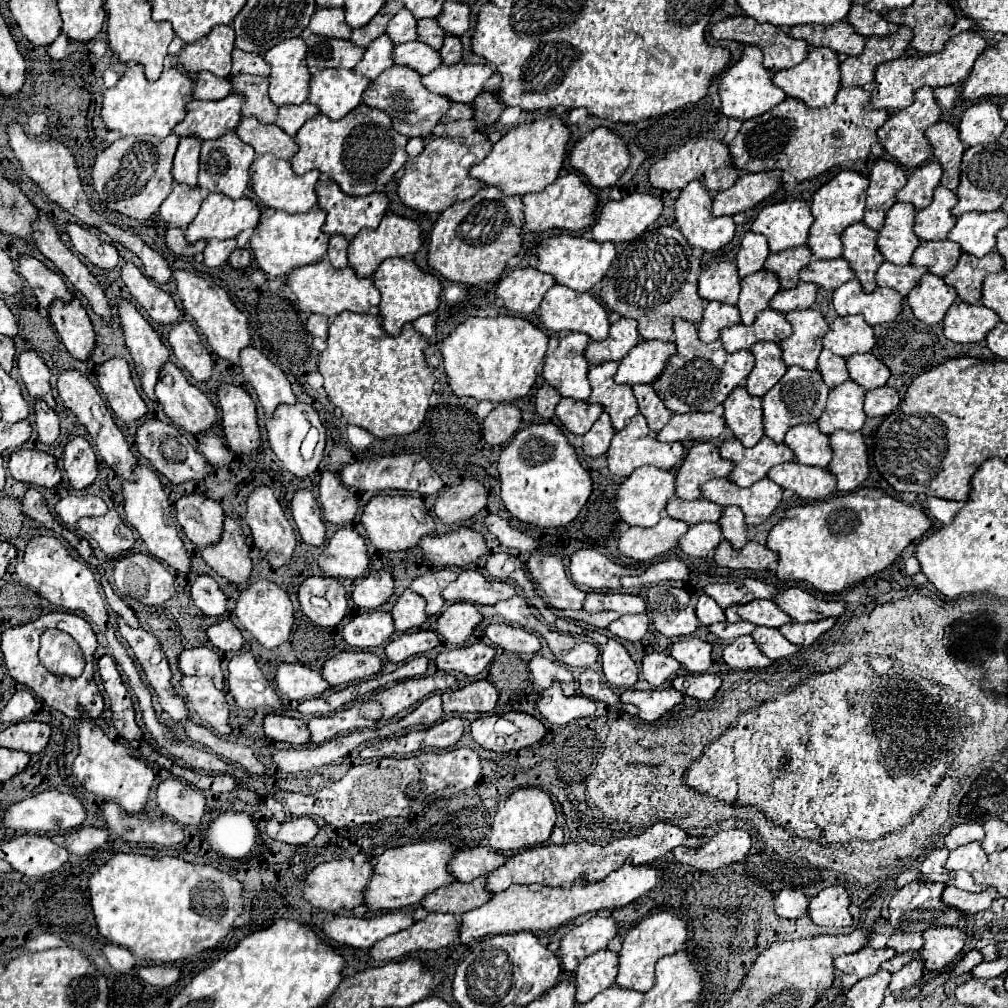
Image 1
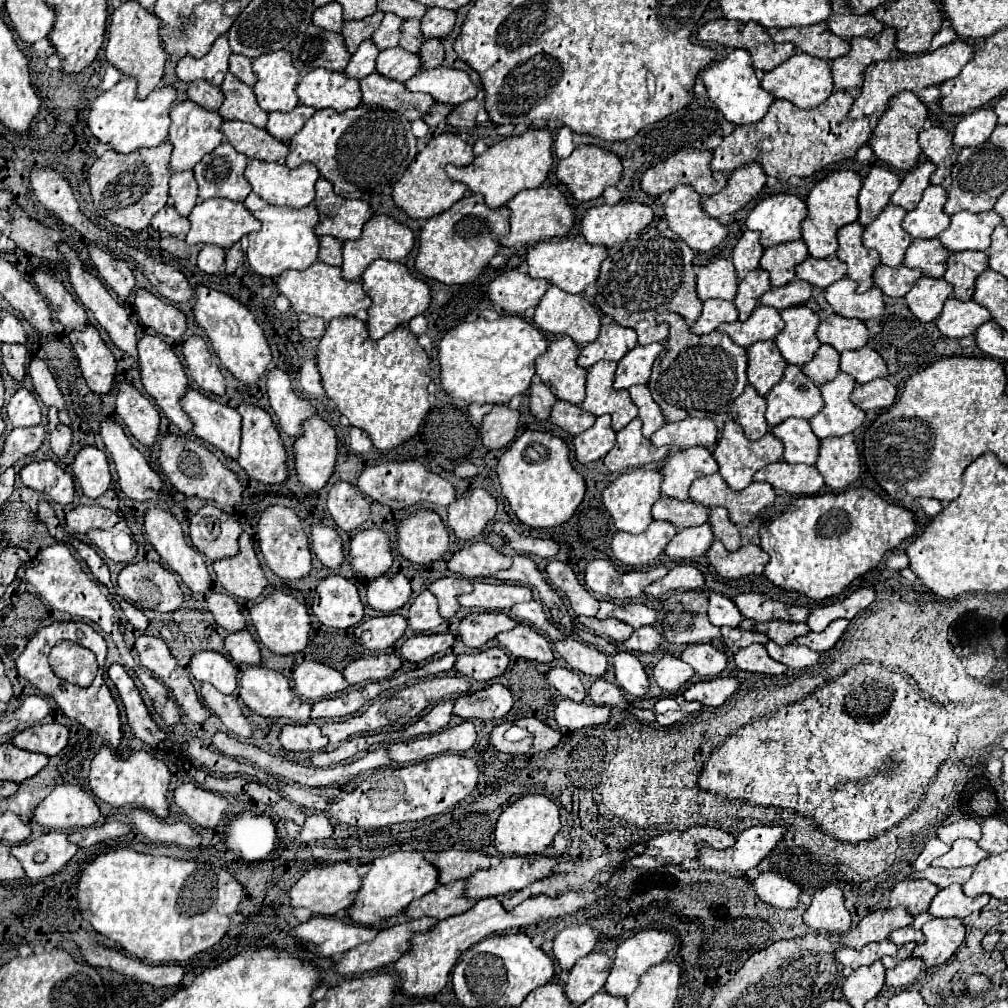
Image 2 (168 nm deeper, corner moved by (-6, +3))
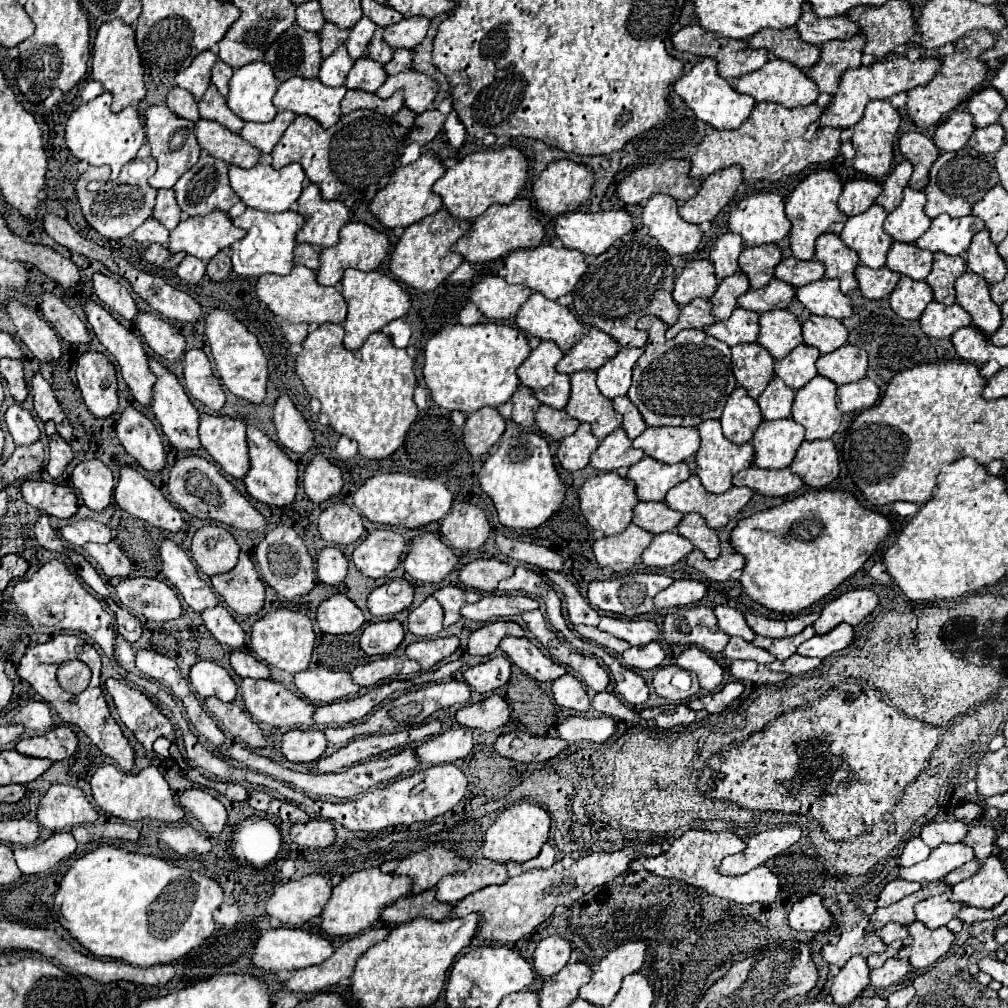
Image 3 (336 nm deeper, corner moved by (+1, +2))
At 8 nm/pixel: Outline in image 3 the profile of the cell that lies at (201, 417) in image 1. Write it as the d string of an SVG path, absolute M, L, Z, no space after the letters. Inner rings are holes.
M200 414L200 440L220 468L236 480L250 470L246 424L236 418Z

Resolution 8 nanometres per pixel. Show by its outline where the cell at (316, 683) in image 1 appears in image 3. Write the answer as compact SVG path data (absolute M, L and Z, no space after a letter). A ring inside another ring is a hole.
M308 668L298 672L294 684L300 694L316 704L330 704L360 694L360 686L354 684L348 672L334 672L326 668Z

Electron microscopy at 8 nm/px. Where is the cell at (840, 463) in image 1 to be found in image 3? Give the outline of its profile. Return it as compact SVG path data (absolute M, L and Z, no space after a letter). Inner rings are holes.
M832 440L802 442L794 456L794 462L790 464L790 470L798 474L810 488L824 488L840 472L834 442Z

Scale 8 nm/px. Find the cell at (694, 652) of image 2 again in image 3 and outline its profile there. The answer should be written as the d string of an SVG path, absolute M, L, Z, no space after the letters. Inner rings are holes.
M696 646L684 650L678 656L678 662L676 664L680 668L684 668L684 670L694 672L698 676L698 680L700 680L700 686L704 690L708 690L708 692L716 690L718 684L722 682L722 676L724 676L722 666L714 658L710 658L704 650L700 650Z

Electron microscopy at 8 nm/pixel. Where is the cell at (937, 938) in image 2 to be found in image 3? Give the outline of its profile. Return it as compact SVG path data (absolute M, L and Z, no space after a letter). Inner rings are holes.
M912 922L908 934L912 936L912 944L904 946L898 952L898 958L906 958L914 968L928 968L934 964L950 950L954 940L954 934L946 926L930 930L922 922Z

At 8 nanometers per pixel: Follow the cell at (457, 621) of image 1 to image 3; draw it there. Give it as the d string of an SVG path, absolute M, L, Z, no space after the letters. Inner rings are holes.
M494 622L486 624L472 632L468 642L468 654L472 656L490 656L496 652L504 636L524 636L524 630L516 622Z

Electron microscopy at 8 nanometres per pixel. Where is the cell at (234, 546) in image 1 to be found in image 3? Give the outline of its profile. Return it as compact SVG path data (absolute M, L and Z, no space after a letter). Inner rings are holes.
M246 552L240 554L240 562L234 570L214 576L210 582L212 588L224 598L226 606L236 614L254 616L264 608L264 584Z

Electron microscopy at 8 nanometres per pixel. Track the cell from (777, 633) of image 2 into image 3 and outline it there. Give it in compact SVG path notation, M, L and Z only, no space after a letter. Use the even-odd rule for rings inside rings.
M812 626L804 628L798 636L790 636L790 638L764 638L764 636L756 636L756 640L752 644L760 646L760 648L766 648L776 660L786 660L790 654L796 654L796 648L806 642L808 638L812 638L816 632Z

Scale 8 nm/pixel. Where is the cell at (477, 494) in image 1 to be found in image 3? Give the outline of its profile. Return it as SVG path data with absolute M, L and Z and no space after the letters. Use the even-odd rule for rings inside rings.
M460 502L442 520L440 532L448 540L450 548L474 550L486 542L490 526L482 508L472 506L470 502Z

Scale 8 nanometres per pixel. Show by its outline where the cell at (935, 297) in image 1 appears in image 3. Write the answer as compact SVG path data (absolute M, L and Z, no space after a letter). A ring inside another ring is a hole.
M902 276L888 300L890 308L898 316L906 320L918 320L928 302L932 302L932 290L926 282L916 282L912 278Z

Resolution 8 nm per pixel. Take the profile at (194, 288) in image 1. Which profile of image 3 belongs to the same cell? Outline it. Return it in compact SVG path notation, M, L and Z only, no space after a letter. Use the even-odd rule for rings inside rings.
M210 310L210 314L206 316L206 336L222 384L242 400L252 404L262 404L268 386L268 364L256 336L250 334L244 324L240 324L232 314L224 310Z

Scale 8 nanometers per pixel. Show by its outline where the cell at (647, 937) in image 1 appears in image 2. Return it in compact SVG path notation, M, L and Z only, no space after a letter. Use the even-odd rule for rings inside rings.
M641 929L637 933L633 933L631 937L627 937L615 951L615 963L611 967L611 973L607 977L607 983L605 983L605 991L611 993L611 995L617 995L617 997L629 997L635 989L637 989L637 983L641 979L641 975L651 967L651 965L657 965L661 963L663 959L667 959L667 955L673 951L677 943L677 937L675 933L671 931L659 931L659 929Z

